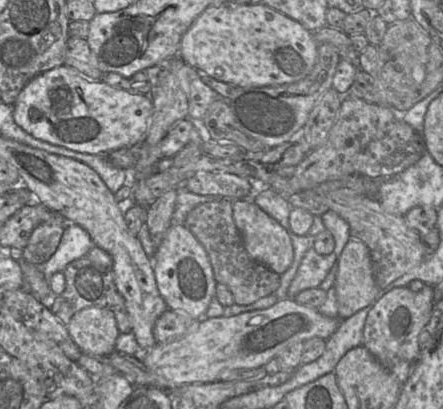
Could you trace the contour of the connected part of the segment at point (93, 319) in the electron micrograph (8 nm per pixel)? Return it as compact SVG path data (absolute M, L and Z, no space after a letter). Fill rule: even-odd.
M103 307L76 312L66 327L82 352L96 356L107 357L112 353L120 334L113 312Z

